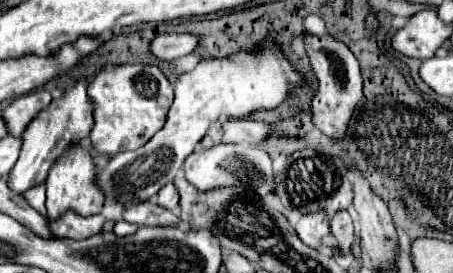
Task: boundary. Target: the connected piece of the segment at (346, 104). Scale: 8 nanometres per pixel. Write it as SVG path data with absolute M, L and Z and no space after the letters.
M305 36L305 46L307 58L315 70L315 76L319 78L319 88L311 104L313 124L335 142L341 142L347 134L355 106L363 98L363 78L359 72L359 62L343 42L337 42L331 36Z

